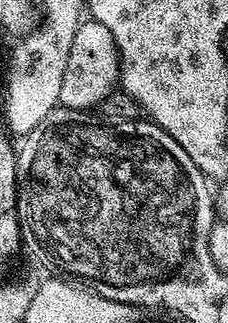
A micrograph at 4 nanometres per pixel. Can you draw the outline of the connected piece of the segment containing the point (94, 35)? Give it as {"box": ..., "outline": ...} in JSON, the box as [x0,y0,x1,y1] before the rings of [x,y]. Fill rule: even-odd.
{"box":[59,20,121,111],"outline":[[[82,20],[67,55],[67,71],[63,71],[63,87],[59,87],[60,104],[80,111],[100,106],[101,100],[118,88],[120,75],[121,57],[111,31],[98,21]]]}

